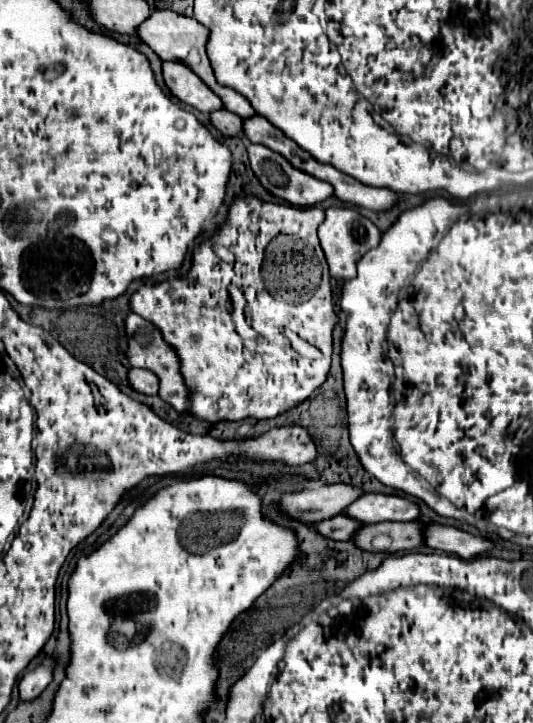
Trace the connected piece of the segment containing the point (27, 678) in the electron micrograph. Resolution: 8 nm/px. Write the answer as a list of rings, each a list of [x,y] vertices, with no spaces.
[[[50,661],[50,665],[38,665],[34,671],[26,673],[18,685],[20,699],[22,701],[36,699],[52,683],[52,675],[54,675],[54,661]]]

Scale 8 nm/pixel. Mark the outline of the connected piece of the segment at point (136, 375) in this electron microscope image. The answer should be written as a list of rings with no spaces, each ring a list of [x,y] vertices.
[[[130,369],[128,371],[128,385],[138,391],[138,393],[144,393],[144,395],[156,395],[156,379],[150,371],[144,371],[144,369]]]

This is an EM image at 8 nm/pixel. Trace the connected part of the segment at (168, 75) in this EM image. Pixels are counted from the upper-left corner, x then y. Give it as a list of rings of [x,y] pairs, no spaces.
[[[164,61],[162,75],[170,93],[178,97],[182,103],[196,107],[202,113],[212,113],[222,109],[220,97],[214,95],[212,89],[202,79],[198,79],[198,75],[192,73],[184,63]]]

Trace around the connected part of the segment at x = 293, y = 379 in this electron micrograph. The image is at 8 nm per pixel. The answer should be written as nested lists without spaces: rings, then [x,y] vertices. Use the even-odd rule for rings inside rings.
[[[256,195],[234,197],[226,221],[216,229],[216,243],[220,243],[220,247],[232,251],[234,255],[232,267],[216,265],[216,255],[210,249],[198,249],[188,275],[166,279],[156,285],[146,285],[130,295],[130,311],[156,325],[164,341],[176,351],[180,359],[180,373],[188,387],[188,413],[194,419],[208,423],[242,421],[248,417],[274,419],[304,403],[326,381],[332,359],[332,329],[338,323],[338,317],[332,309],[328,265],[316,235],[316,229],[322,221],[324,211],[320,207],[266,203]],[[234,277],[246,299],[244,315],[246,323],[256,331],[254,339],[240,337],[234,329],[232,319],[228,317],[226,287]],[[284,327],[292,329],[302,339],[318,347],[324,357],[320,361],[302,359],[282,335]]]

